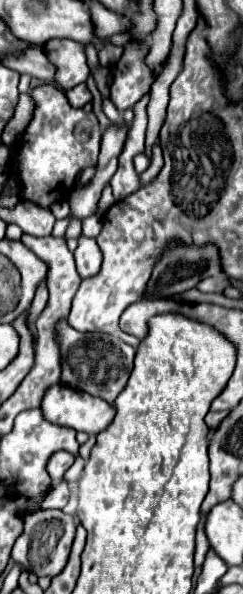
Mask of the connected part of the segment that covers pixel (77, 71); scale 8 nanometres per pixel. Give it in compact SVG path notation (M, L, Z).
M50 40L44 46L46 56L50 62L58 66L58 78L56 82L64 88L70 90L82 82L88 80L90 68L86 64L86 52L84 44L74 42L74 40Z

